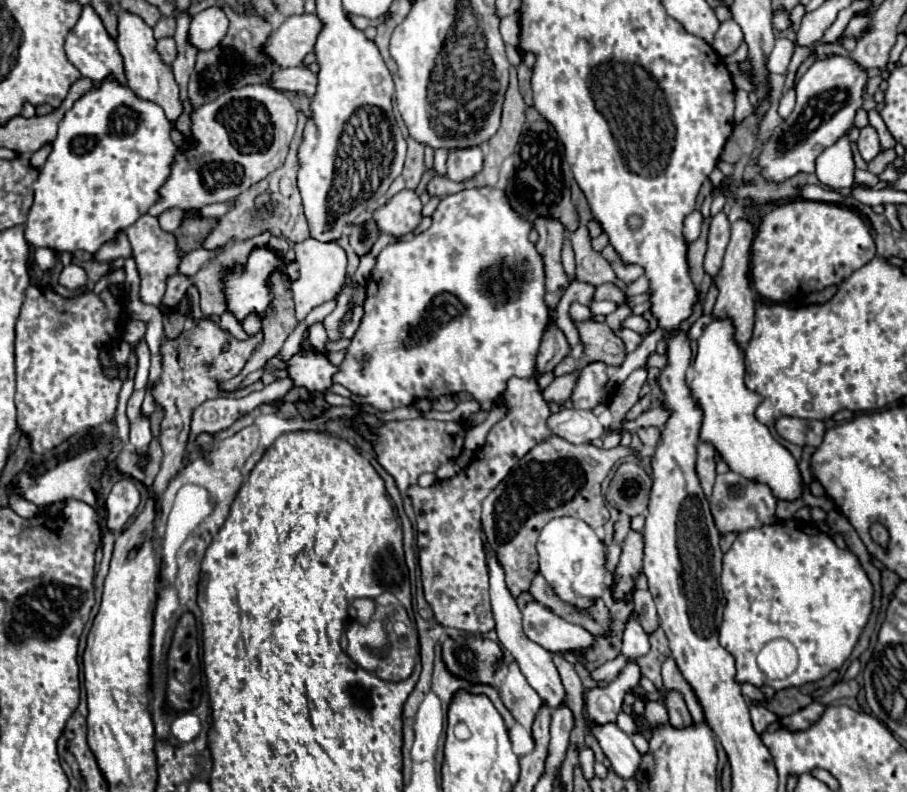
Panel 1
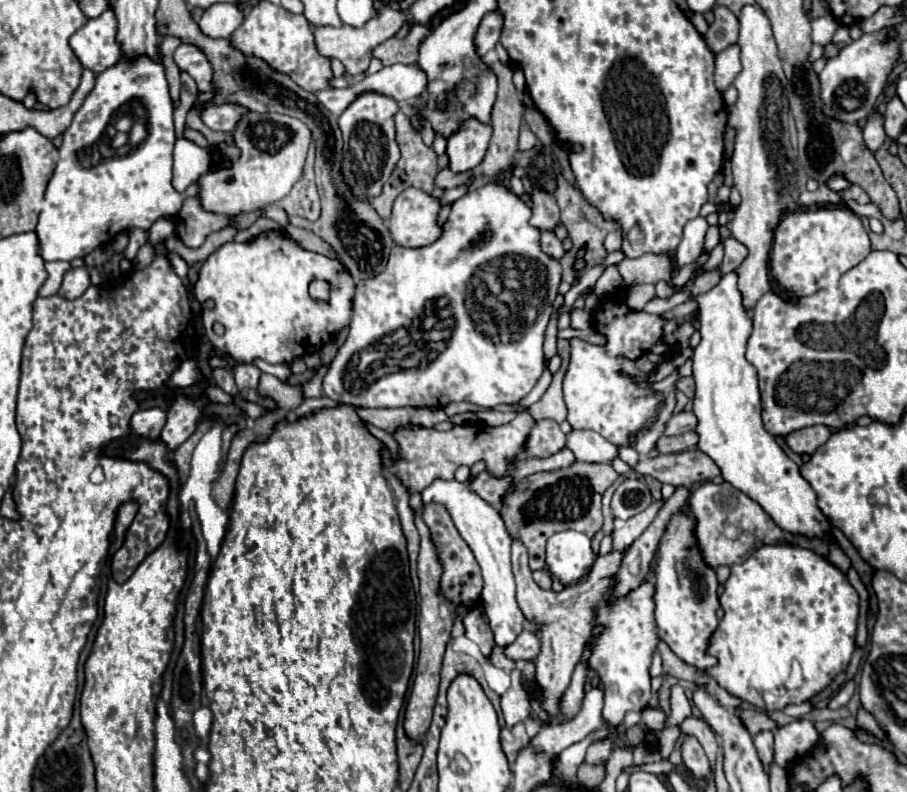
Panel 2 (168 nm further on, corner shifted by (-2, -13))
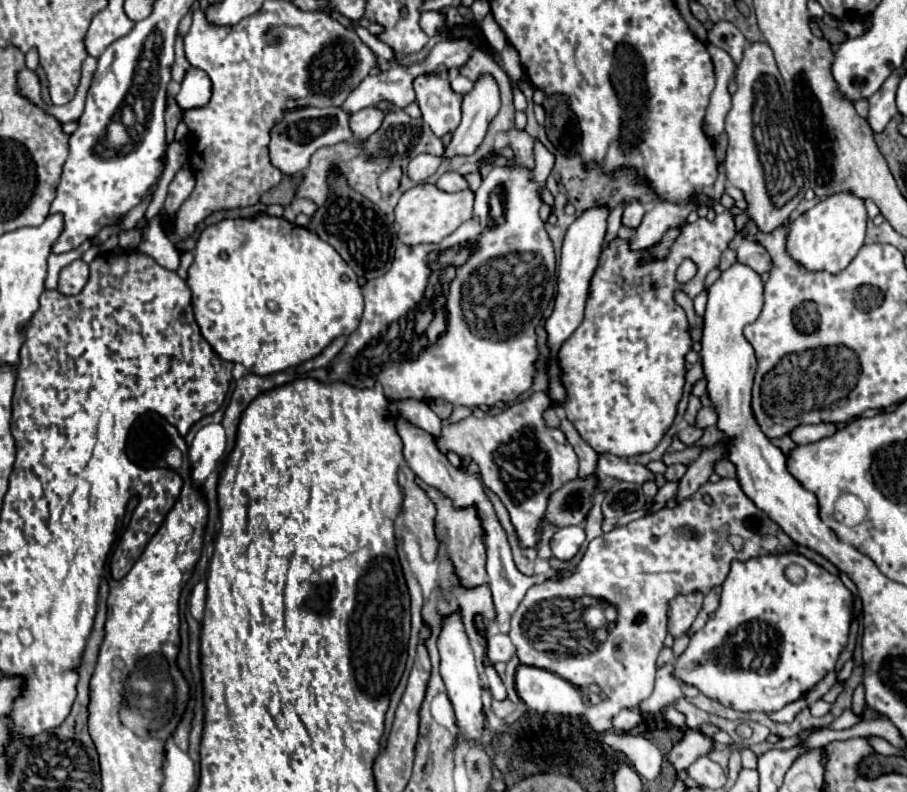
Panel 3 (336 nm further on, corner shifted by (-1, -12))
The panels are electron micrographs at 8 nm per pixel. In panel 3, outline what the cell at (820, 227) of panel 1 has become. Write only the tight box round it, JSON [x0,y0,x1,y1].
[786,191,868,273]

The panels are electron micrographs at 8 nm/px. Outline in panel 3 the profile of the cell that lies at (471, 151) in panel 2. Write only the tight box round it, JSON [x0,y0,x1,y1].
[444,75,500,157]

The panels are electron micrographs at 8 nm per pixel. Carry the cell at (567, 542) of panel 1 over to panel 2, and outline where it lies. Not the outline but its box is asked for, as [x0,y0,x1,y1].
[547,530,595,588]

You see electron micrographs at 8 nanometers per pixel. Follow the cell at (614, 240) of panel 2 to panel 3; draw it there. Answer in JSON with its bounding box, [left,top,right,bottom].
[622,201,644,227]

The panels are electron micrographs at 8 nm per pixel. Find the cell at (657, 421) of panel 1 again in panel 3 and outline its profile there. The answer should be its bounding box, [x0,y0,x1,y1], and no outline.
[698,407,718,427]

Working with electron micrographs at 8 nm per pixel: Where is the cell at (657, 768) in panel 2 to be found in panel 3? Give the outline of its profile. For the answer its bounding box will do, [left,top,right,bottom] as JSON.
[668,729,714,771]

